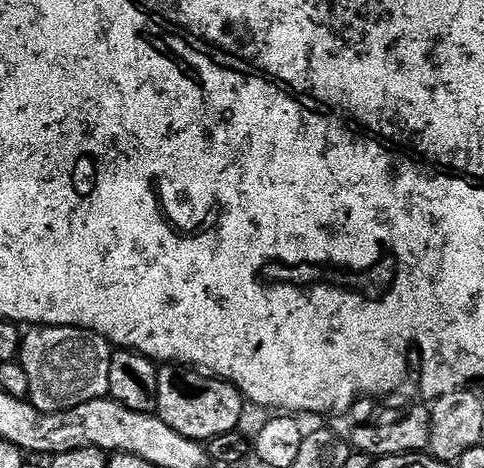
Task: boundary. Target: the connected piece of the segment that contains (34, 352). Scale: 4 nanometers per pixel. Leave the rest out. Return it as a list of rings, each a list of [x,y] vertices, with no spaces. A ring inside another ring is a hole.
[[[32,326],[23,333],[18,362],[26,370],[26,378],[30,378],[28,403],[40,412],[65,412],[74,406],[82,406],[86,402],[103,400],[110,390],[110,358],[114,351],[96,332],[88,332],[85,328],[49,328]]]

